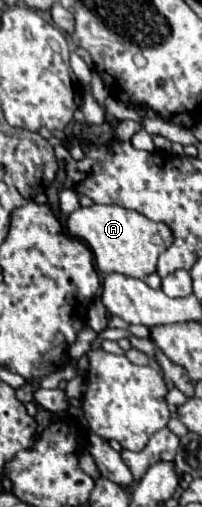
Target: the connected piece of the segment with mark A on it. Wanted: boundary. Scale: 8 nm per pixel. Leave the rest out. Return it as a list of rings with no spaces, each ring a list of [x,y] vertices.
[[[93,204],[89,208],[77,208],[67,218],[67,230],[71,236],[83,240],[95,254],[99,272],[119,272],[133,278],[145,278],[157,270],[157,258],[173,244],[173,232],[163,222],[153,222],[135,210],[123,206]]]

